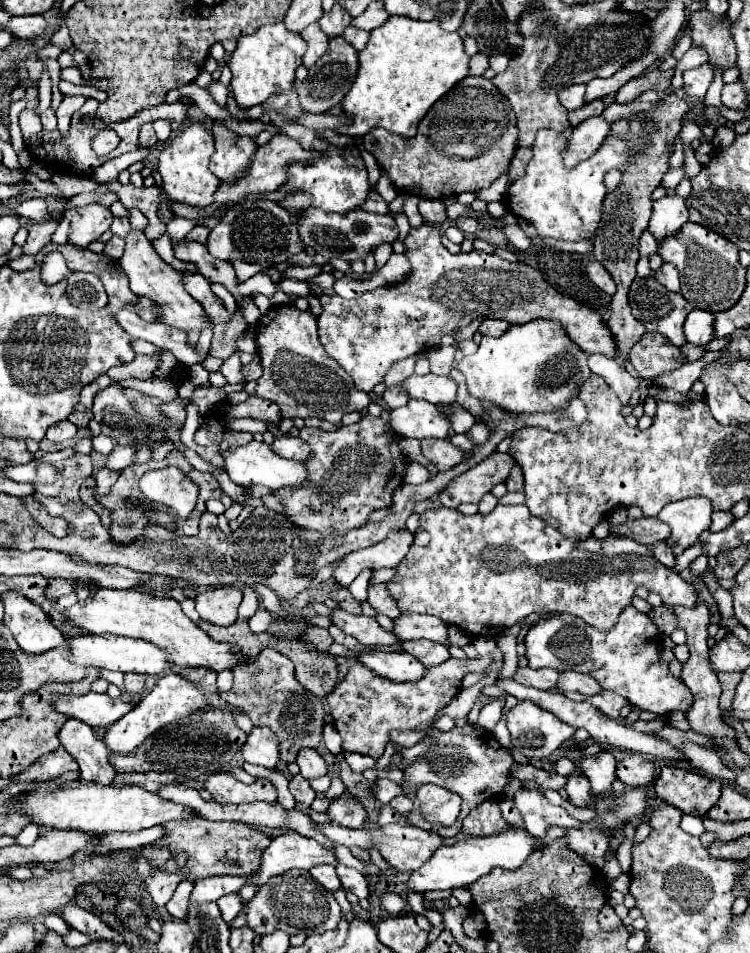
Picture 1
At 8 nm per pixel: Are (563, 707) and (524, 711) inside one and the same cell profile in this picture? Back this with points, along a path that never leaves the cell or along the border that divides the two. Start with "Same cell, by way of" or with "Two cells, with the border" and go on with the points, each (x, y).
Two cells, with the border (519, 701), (534, 702), (543, 710), (551, 712), (551, 714), (554, 714), (557, 718), (560, 718), (563, 722), (576, 729)

